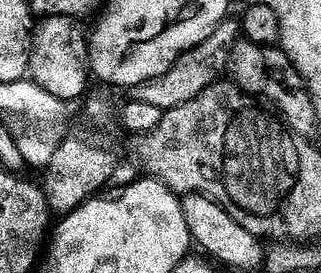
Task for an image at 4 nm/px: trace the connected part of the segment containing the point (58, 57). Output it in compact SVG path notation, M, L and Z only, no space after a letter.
M49 18L38 27L31 51L30 77L52 96L64 104L71 104L74 98L82 99L88 93L87 77L92 77L93 54L89 49L89 38L74 18Z

